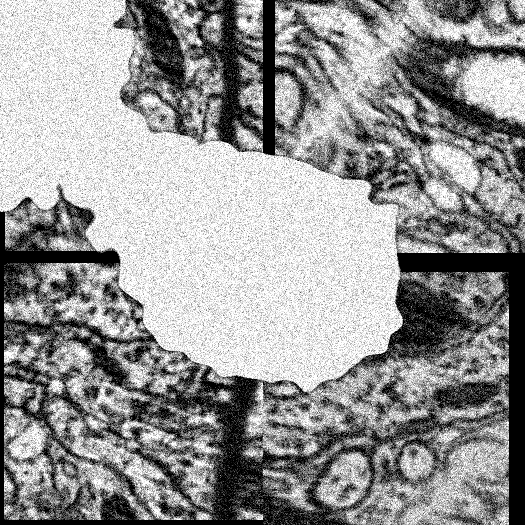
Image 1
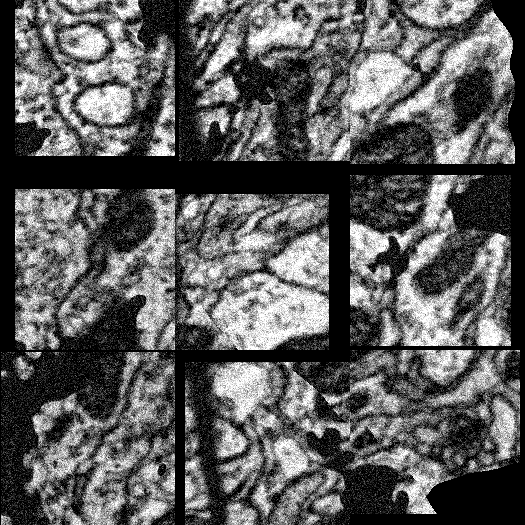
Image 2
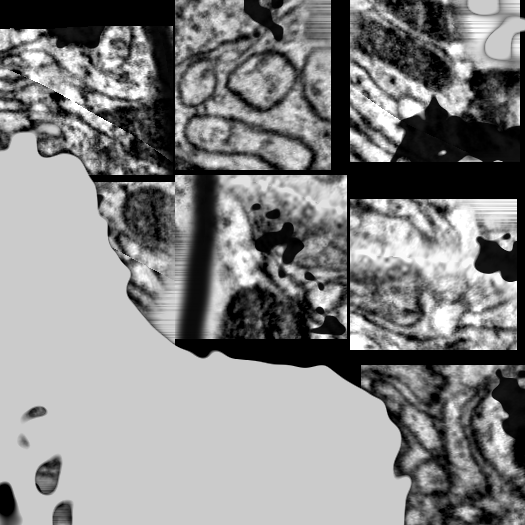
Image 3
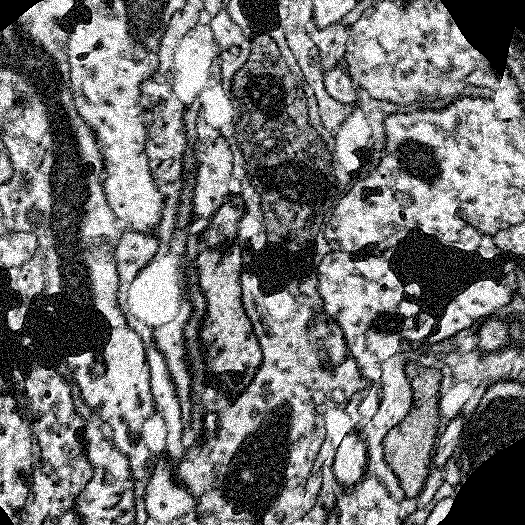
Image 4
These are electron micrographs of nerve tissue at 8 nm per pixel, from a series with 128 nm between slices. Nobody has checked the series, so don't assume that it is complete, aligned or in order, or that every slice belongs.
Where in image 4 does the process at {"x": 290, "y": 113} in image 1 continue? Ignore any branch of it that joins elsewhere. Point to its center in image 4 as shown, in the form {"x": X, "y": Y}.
{"x": 233, "y": 351}

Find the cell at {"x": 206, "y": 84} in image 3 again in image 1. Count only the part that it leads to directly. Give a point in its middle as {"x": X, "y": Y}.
{"x": 416, "y": 463}

